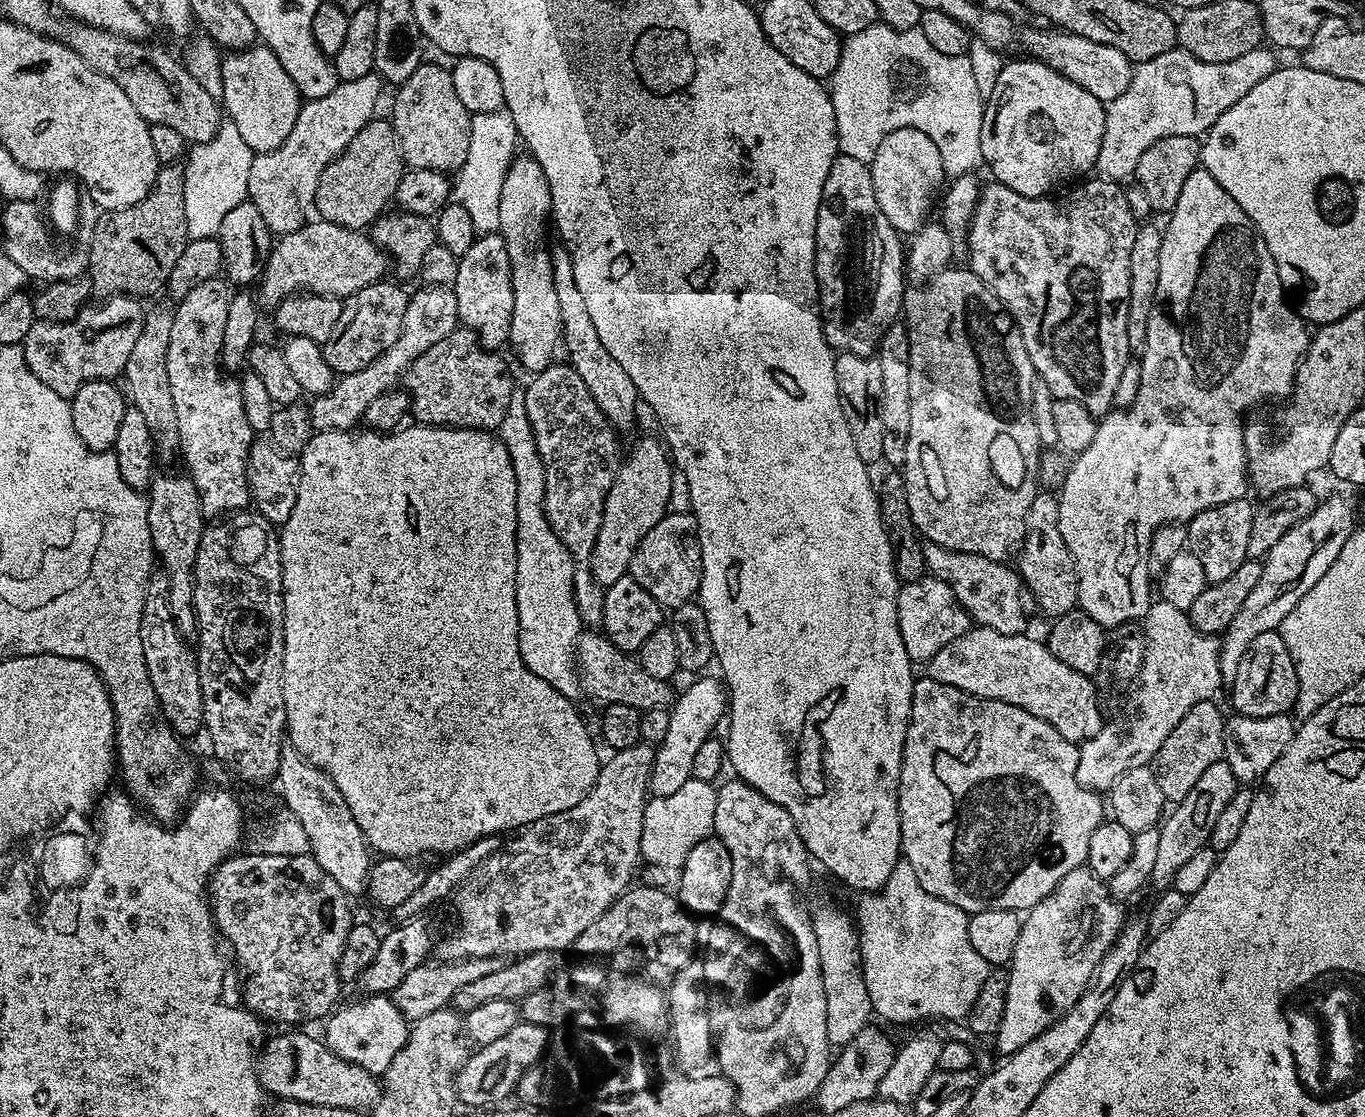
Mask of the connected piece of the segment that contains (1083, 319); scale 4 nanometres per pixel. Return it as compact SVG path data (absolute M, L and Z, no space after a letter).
M1095 178L1085 184L1077 186L1073 192L1052 200L1048 196L1023 196L1014 190L1010 190L1004 184L995 182L985 183L980 190L980 196L976 200L976 209L972 212L972 222L968 225L967 267L986 285L987 288L1004 303L1008 313L1012 316L1015 331L1018 333L1022 351L1030 354L1032 371L1050 389L1057 400L1062 398L1074 398L1074 402L1082 402L1086 410L1097 418L1103 418L1113 411L1114 389L1118 387L1118 378L1122 376L1122 370L1130 359L1130 349L1126 338L1126 326L1128 325L1128 299L1130 298L1130 250L1134 246L1134 234L1138 222L1134 214L1130 214L1130 206L1124 197L1124 188L1115 180Z

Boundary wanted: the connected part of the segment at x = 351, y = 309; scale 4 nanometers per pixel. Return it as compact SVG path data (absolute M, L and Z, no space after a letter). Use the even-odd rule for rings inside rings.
M381 282L358 290L353 296L343 297L342 314L338 314L338 323L330 330L330 338L323 344L324 360L332 367L333 373L345 376L354 374L374 358L378 358L394 342L402 330L402 318L406 314L409 293L403 292L396 284Z

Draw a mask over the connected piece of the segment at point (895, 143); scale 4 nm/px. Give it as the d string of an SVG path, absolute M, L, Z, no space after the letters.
M903 127L891 131L890 134L886 134L885 138L882 138L882 143L875 151L869 168L872 189L879 209L886 216L886 220L901 235L916 234L927 223L928 212L946 178L938 146L922 130Z

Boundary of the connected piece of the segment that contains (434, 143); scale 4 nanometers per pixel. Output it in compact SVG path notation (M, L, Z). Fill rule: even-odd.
M422 62L418 70L395 89L396 101L392 104L390 123L408 168L455 174L462 162L466 162L466 150L470 150L472 113L462 106L458 94L454 94L451 71L440 64L428 63Z

